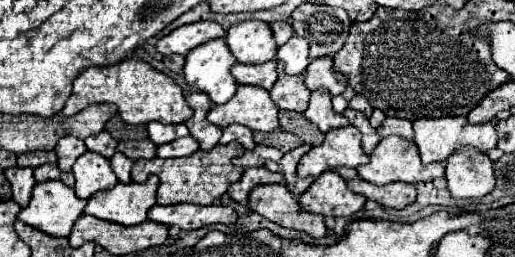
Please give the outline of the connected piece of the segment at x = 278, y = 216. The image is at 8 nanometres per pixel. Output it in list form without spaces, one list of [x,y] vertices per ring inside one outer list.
[[[271,184],[271,186],[259,186],[251,190],[249,196],[249,208],[263,218],[291,228],[291,230],[303,230],[315,238],[323,238],[327,234],[327,226],[323,222],[323,216],[311,214],[301,210],[295,196],[287,192],[285,184]]]

